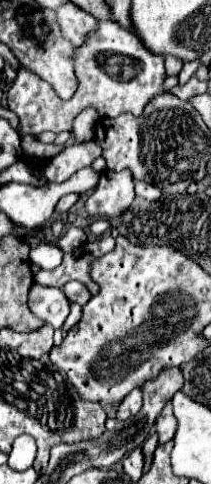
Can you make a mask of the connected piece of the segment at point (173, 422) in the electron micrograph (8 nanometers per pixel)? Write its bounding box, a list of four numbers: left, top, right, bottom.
[157,403,177,443]

